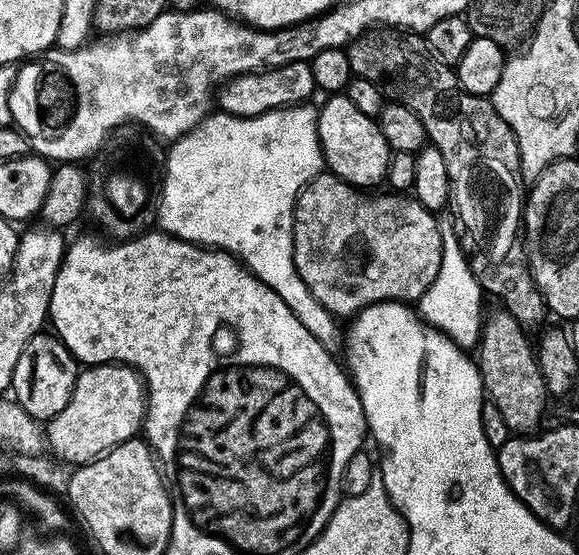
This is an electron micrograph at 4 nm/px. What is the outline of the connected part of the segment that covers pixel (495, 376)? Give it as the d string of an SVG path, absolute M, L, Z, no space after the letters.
M498 310L489 320L487 317L480 329L480 380L484 383L487 399L498 406L498 414L506 418L506 426L512 434L535 433L541 427L539 424L544 416L544 407L550 403L536 349L533 341L528 341L526 333L526 328L505 310Z

